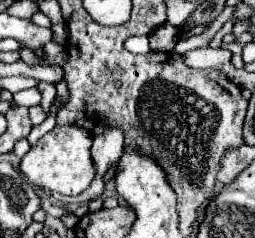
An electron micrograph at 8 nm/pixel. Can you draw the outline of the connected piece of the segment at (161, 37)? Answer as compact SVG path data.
M160 25L150 33L150 49L152 51L174 51L174 45L178 43L178 27L174 25Z

